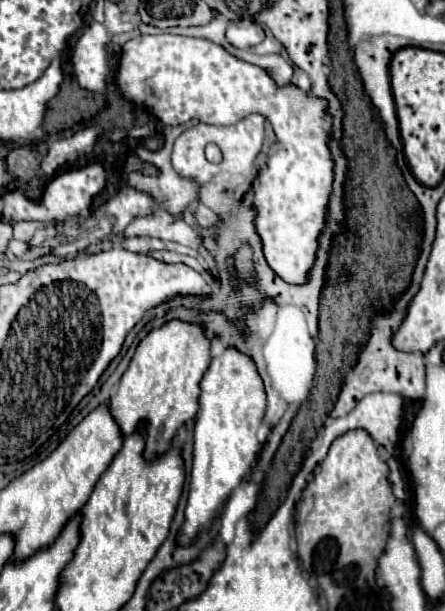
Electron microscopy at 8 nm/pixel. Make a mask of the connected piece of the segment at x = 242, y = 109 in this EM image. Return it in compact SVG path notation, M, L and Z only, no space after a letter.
M137 35L129 39L121 47L121 61L115 81L125 101L149 109L163 125L181 125L191 119L233 123L255 111L271 121L277 137L281 139L281 149L267 159L267 169L263 171L263 177L259 177L259 185L255 183L255 225L263 239L263 253L271 269L287 283L305 283L311 263L315 261L317 237L323 229L323 217L327 213L327 201L333 181L333 161L327 149L331 117L325 113L325 99L315 99L291 83L285 87L277 87L261 67L239 61L223 47L207 39L181 35Z

